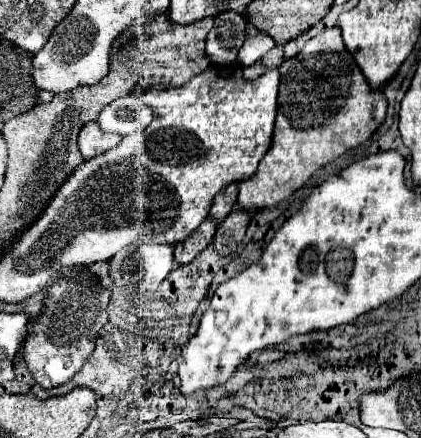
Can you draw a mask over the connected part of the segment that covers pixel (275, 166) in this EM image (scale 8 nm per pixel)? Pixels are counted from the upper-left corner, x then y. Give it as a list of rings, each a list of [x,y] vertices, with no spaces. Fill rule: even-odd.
[[[335,26],[311,38],[303,50],[279,66],[281,86],[273,144],[261,158],[257,172],[239,182],[237,206],[243,210],[273,208],[295,194],[315,170],[331,164],[349,148],[367,142],[383,124],[387,98],[381,90],[371,92],[359,66],[347,52],[341,30]]]

